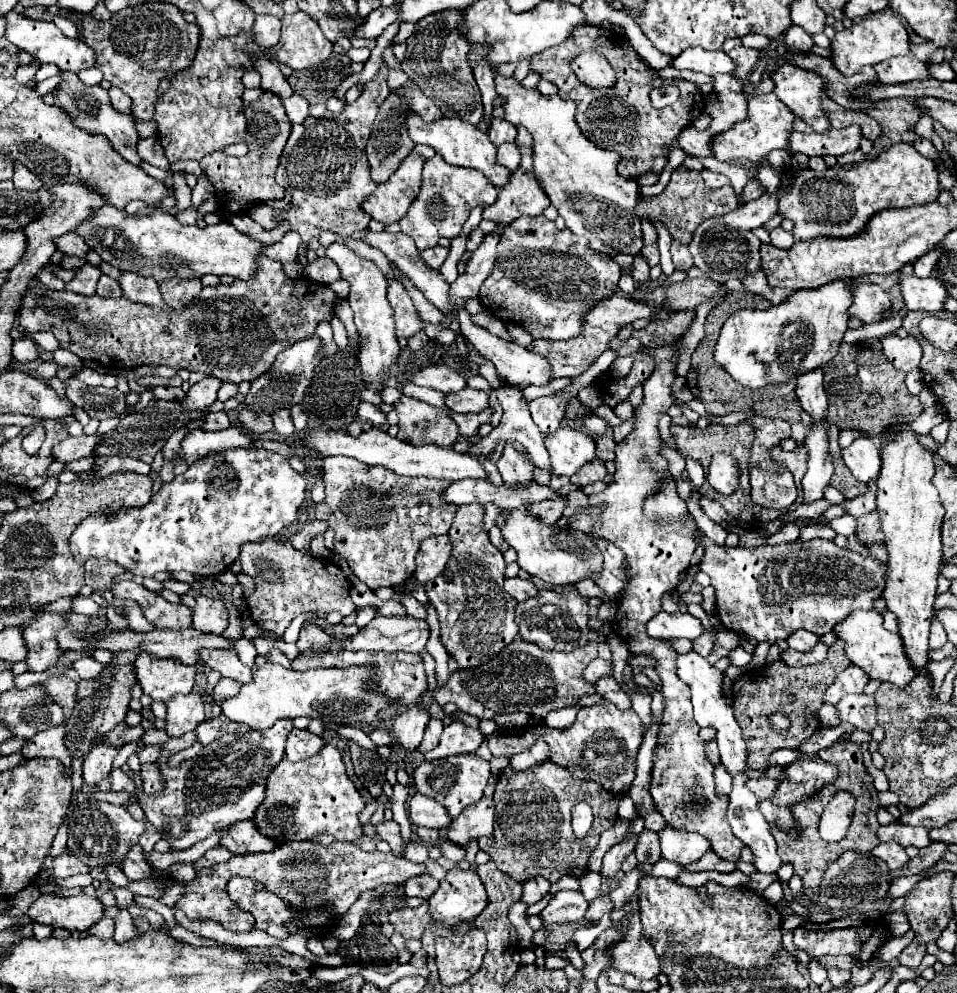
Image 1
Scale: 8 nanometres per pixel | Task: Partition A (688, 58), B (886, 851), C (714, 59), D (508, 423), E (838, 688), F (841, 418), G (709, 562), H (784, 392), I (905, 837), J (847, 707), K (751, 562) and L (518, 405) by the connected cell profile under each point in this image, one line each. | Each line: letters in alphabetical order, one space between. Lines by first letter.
A C
B
D L
E
F
G K
H
I
J

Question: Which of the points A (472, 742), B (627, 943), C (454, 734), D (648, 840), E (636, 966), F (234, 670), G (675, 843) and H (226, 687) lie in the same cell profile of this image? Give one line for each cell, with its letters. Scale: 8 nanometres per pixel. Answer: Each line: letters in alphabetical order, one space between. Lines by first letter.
A C
B E
D
F
G
H

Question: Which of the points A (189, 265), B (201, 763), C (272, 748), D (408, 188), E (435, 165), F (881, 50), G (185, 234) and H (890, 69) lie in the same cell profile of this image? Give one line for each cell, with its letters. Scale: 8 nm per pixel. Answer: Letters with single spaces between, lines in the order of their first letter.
A G
B C
D
E
F
H

